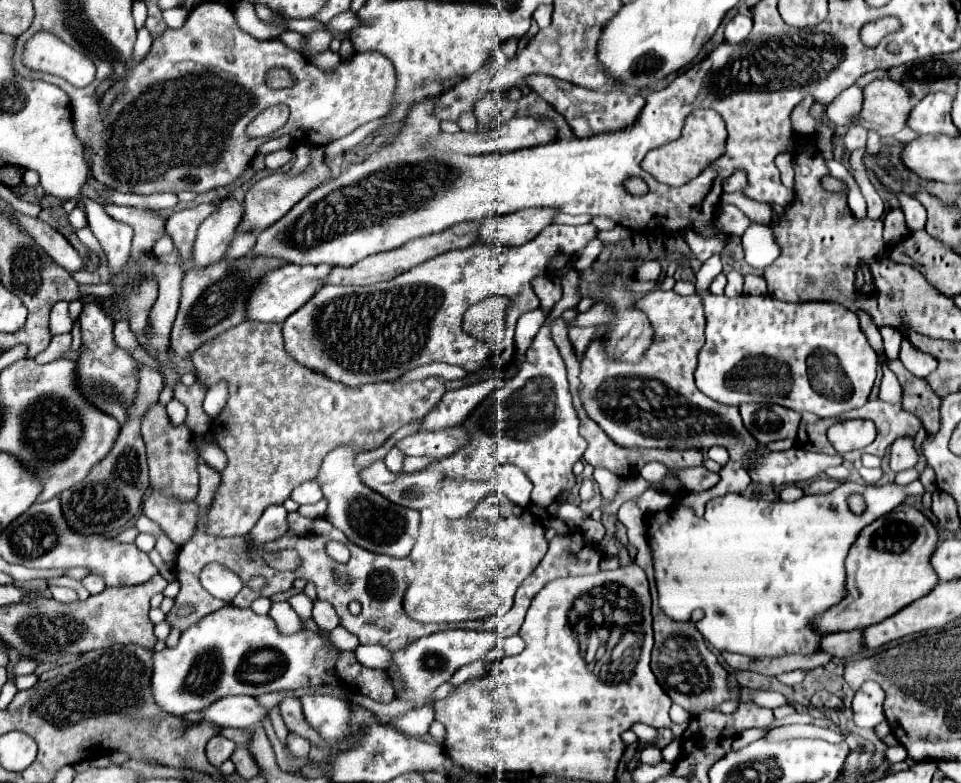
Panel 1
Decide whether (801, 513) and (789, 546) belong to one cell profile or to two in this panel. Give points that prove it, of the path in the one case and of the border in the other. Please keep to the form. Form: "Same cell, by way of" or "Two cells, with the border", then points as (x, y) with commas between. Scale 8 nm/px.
Same cell, by way of (795, 531)

